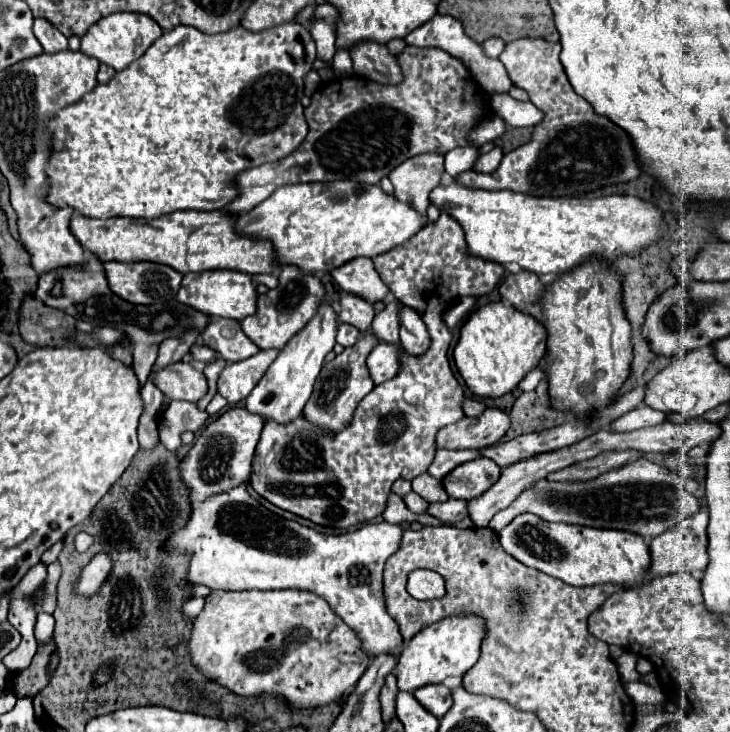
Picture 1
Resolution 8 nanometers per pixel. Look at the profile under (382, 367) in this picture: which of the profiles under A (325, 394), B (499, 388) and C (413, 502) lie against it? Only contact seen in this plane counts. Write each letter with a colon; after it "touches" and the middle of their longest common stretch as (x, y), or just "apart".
A: touches (367, 365)
B: apart
C: apart

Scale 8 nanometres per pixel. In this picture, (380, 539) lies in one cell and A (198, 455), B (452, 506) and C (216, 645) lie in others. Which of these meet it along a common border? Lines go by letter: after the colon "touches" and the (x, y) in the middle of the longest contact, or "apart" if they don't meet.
A: touches (220, 492)
B: apart
C: touches (311, 592)

